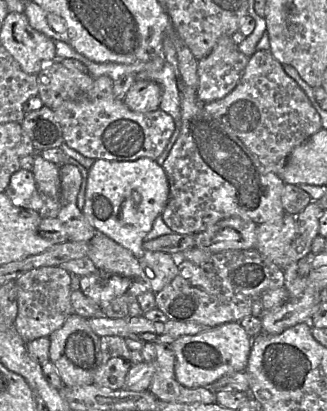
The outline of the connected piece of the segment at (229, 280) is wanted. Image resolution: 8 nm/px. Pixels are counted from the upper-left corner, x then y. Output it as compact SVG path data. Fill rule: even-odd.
M255 249L229 250L213 254L207 262L200 265L185 259L179 261L178 274L163 290L155 293L155 301L157 308L170 320L194 322L214 328L226 323L239 323L246 316L255 316L261 319L268 312L263 304L263 296L279 289L285 289L285 278L283 270L278 265Z

